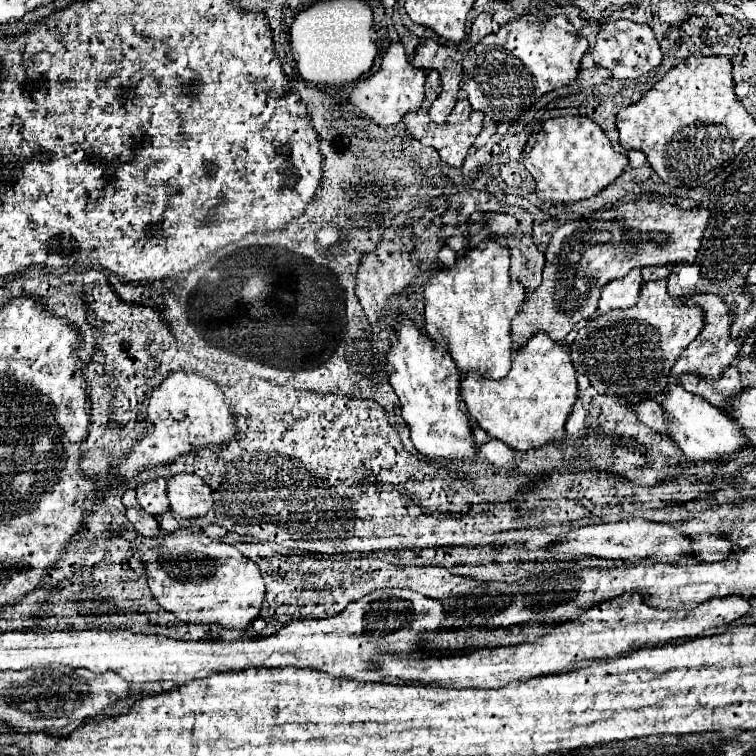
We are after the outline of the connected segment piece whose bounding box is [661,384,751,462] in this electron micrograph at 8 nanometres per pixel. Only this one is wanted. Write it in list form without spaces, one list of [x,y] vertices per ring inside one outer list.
[[[667,386],[665,388],[665,400],[661,402],[665,408],[671,424],[669,424],[669,434],[677,442],[677,446],[683,450],[683,454],[689,460],[697,462],[711,462],[715,458],[729,458],[731,454],[737,454],[751,446],[745,430],[731,420],[727,412],[721,408],[711,406],[705,398],[695,396],[691,392],[685,392],[681,386]]]

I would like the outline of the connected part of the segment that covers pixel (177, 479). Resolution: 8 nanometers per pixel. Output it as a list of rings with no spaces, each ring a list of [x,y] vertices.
[[[175,474],[167,480],[171,510],[181,518],[199,518],[213,508],[211,488],[195,474]]]

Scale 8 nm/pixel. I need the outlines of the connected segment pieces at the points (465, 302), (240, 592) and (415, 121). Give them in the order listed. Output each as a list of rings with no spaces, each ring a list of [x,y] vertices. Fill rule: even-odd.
[[[485,240],[479,246],[471,248],[453,268],[435,272],[425,286],[425,332],[435,344],[447,346],[447,352],[455,360],[457,368],[465,374],[477,372],[479,376],[485,376],[489,380],[501,380],[509,374],[513,362],[511,322],[521,312],[521,304],[525,302],[525,288],[519,282],[511,280],[509,264],[509,248]]]
[[[181,528],[191,534],[183,536],[183,540],[161,540],[159,548],[147,552],[143,560],[153,560],[147,564],[147,582],[161,604],[163,610],[173,612],[185,624],[219,624],[229,630],[245,630],[251,622],[259,616],[261,604],[265,600],[265,584],[257,564],[245,558],[237,548],[231,544],[213,540],[203,532],[195,532],[189,528]]]
[[[427,76],[427,82],[425,82],[425,100],[423,100],[423,106],[417,110],[417,112],[409,112],[407,116],[401,118],[401,122],[405,124],[405,130],[407,132],[413,132],[413,136],[417,136],[417,140],[421,140],[421,144],[433,144],[433,148],[441,154],[441,160],[445,160],[445,164],[451,164],[453,168],[461,168],[465,158],[467,158],[467,152],[469,148],[473,146],[477,134],[481,132],[483,128],[483,118],[485,114],[481,112],[475,112],[471,108],[471,104],[467,100],[459,100],[453,108],[453,112],[449,114],[447,122],[445,124],[435,124],[431,118],[429,118],[429,108],[433,104],[433,100],[437,98],[439,94],[439,76]],[[463,132],[465,132],[465,140],[463,140]]]

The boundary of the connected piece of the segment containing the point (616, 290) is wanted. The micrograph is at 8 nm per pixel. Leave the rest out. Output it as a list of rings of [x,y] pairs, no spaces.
[[[641,270],[629,272],[621,280],[611,280],[601,288],[601,300],[599,300],[599,312],[607,314],[611,310],[625,310],[637,302],[641,288]]]

